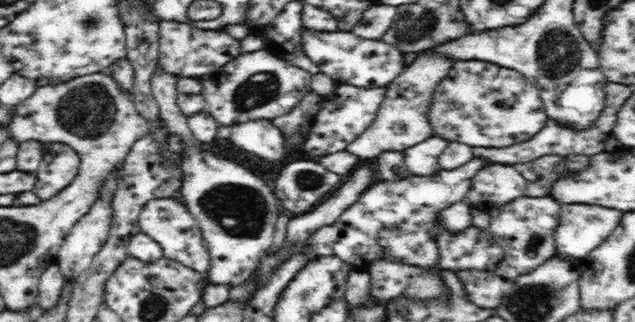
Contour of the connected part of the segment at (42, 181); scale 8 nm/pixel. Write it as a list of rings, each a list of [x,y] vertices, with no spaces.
[[[51,143],[51,145],[45,149],[44,158],[36,173],[36,182],[34,189],[32,190],[41,201],[49,200],[53,198],[55,194],[59,194],[61,190],[73,182],[73,178],[77,176],[80,170],[81,159],[75,149],[67,146],[63,143]]]

